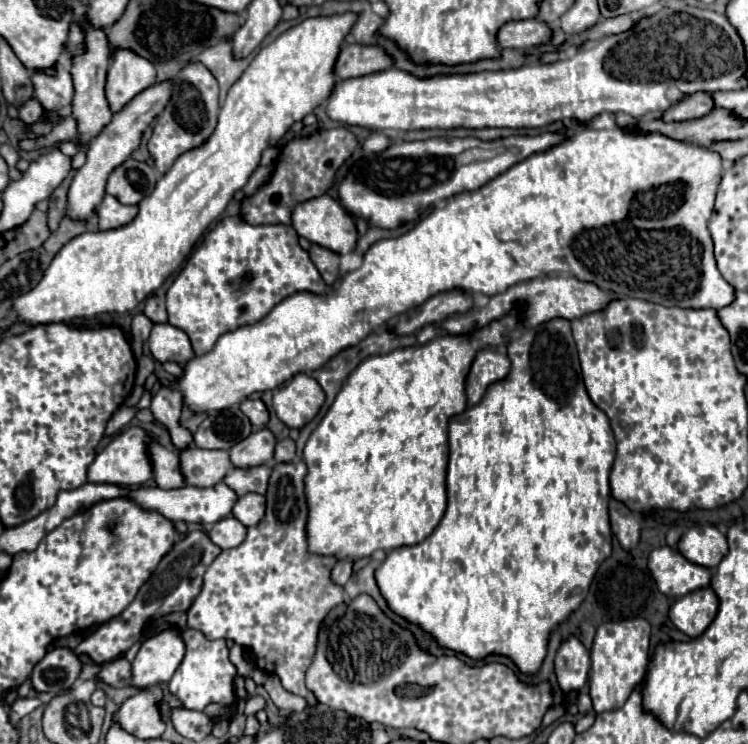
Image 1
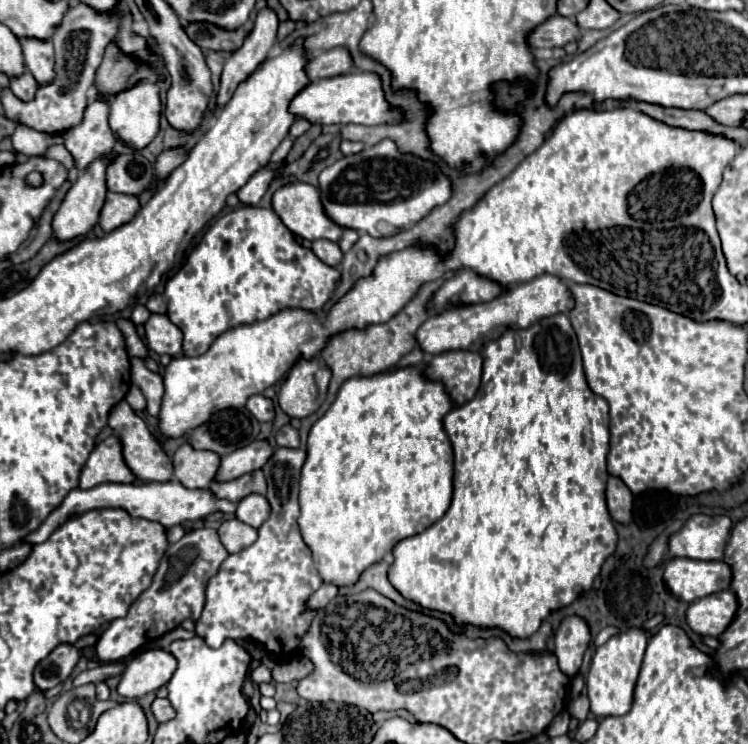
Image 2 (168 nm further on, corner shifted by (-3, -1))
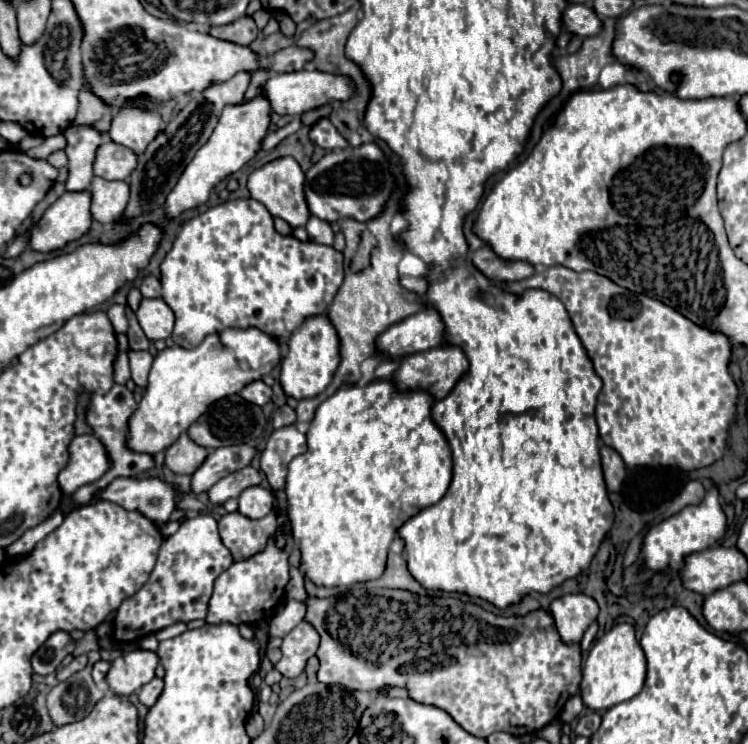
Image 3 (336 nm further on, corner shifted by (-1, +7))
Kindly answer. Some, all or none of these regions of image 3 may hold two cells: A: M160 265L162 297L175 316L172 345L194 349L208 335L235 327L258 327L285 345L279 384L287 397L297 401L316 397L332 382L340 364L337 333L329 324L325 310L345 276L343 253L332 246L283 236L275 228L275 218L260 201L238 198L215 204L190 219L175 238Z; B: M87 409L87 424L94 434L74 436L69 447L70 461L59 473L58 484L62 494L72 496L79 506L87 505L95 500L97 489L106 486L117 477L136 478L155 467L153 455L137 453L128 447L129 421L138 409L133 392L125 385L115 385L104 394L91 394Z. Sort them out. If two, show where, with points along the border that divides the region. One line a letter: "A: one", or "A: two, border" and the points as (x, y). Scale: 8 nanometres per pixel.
A: two, border (324, 314), (310, 316), (287, 339), (285, 346)
B: two, border (94, 433), (107, 450), (110, 465), (98, 480), (89, 484), (83, 484), (71, 495)

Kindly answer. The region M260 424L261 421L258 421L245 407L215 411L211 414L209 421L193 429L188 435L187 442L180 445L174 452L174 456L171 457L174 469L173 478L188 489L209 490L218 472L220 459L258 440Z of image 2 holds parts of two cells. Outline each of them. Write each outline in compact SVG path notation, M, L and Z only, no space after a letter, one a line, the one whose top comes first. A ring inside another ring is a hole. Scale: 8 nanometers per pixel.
M245 407L221 409L211 414L209 421L193 429L187 442L194 449L210 451L222 458L258 440L260 424Z
M185 442L171 457L173 478L188 489L209 490L218 472L220 459L216 453L194 449Z

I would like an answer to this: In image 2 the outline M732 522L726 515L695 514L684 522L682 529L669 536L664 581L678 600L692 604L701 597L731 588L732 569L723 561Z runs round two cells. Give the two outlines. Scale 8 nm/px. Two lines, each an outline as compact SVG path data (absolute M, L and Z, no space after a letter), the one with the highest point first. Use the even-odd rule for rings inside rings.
M695 514L682 529L669 536L667 558L690 558L700 561L723 560L732 522L726 515Z
M668 559L664 581L678 600L692 604L701 597L731 588L732 569L723 560Z

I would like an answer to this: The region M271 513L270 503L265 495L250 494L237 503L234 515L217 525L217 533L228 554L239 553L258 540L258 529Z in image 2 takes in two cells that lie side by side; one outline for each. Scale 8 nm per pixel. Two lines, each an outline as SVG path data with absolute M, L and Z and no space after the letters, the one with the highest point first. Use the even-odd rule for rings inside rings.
M250 494L237 503L234 515L238 520L258 530L267 521L270 513L270 503L265 495Z
M235 515L224 519L228 519L228 521L217 525L217 533L222 545L228 550L228 554L239 553L258 540L258 531L255 527L246 525Z

